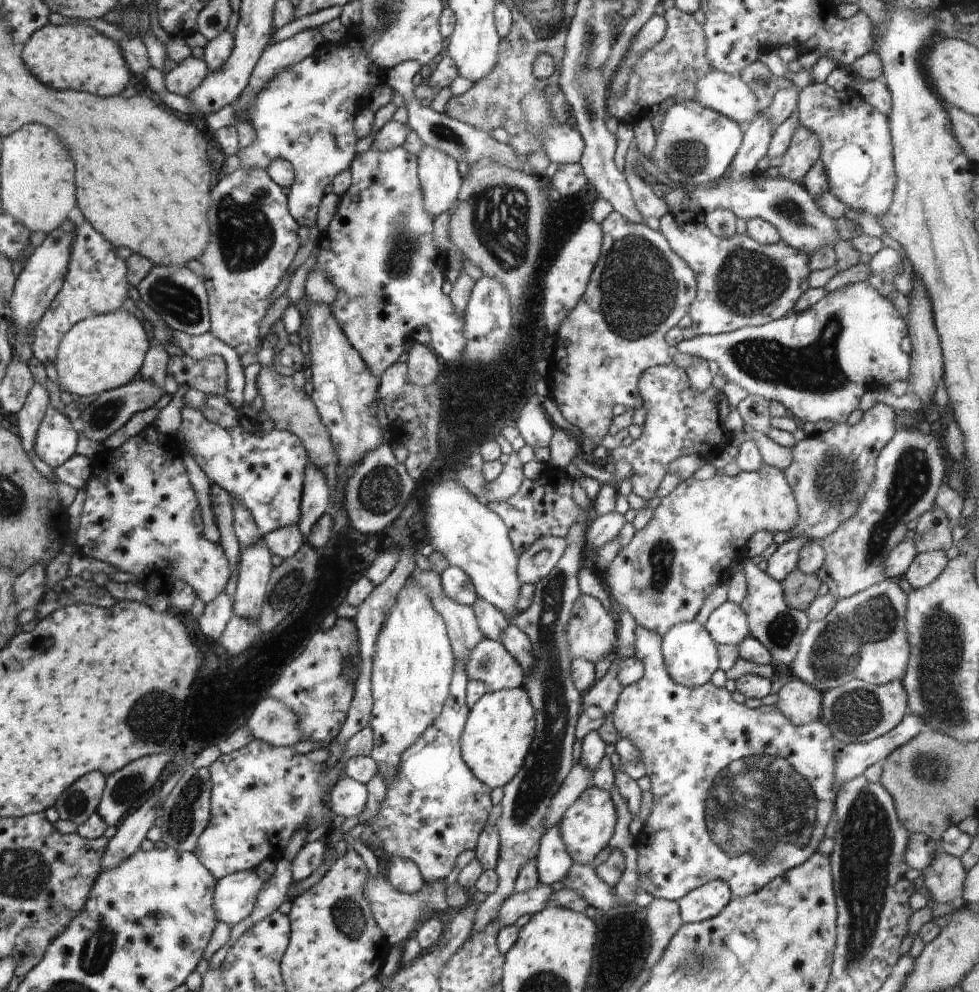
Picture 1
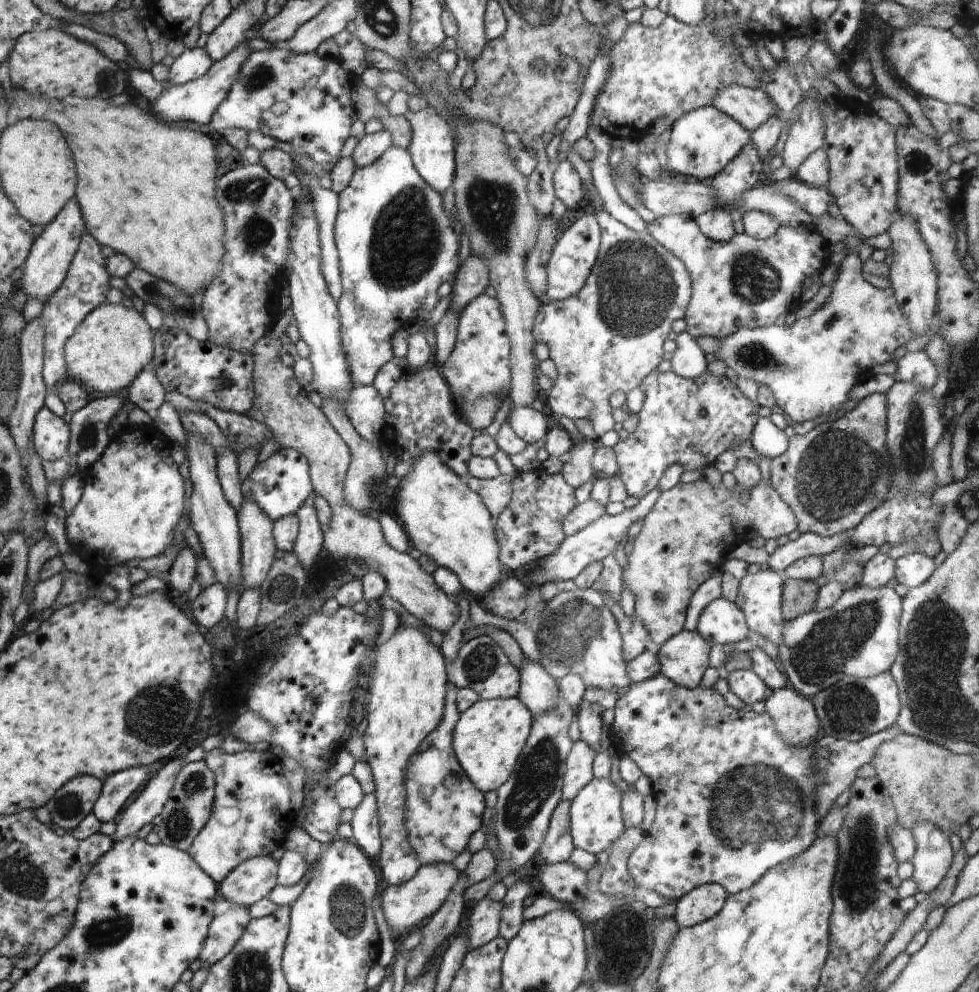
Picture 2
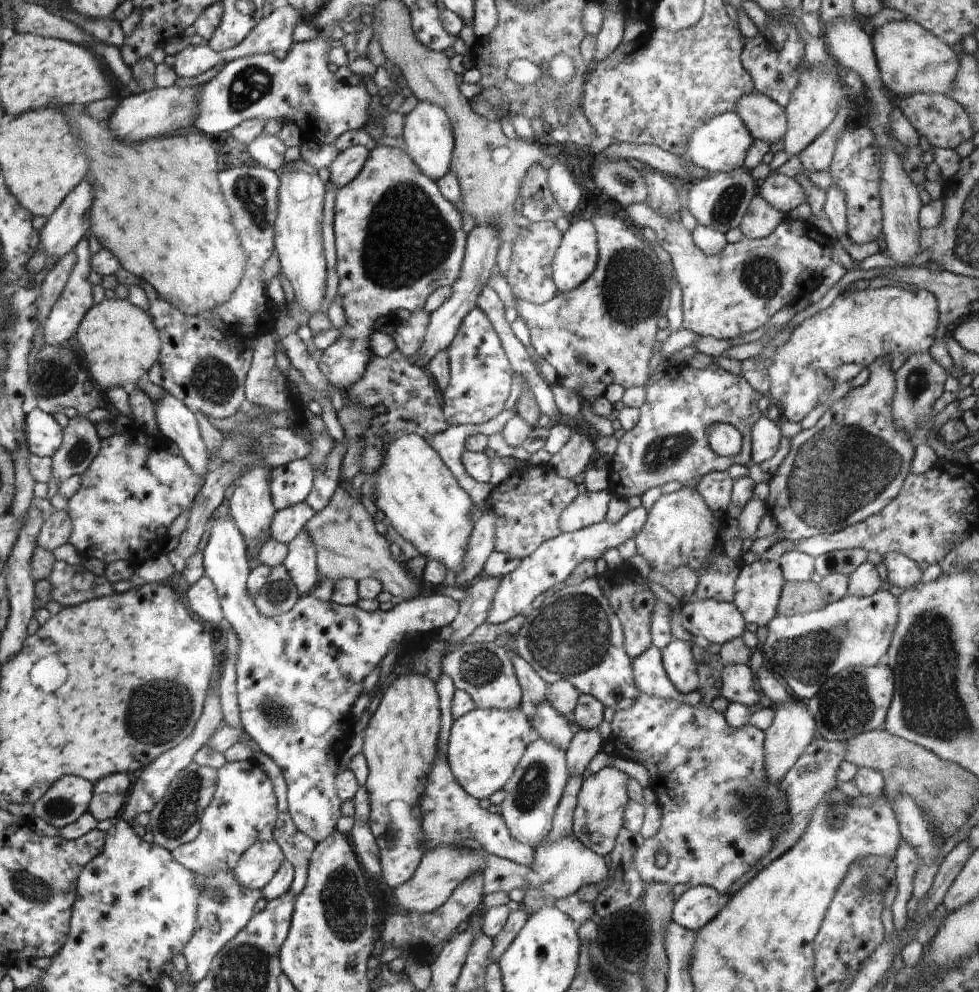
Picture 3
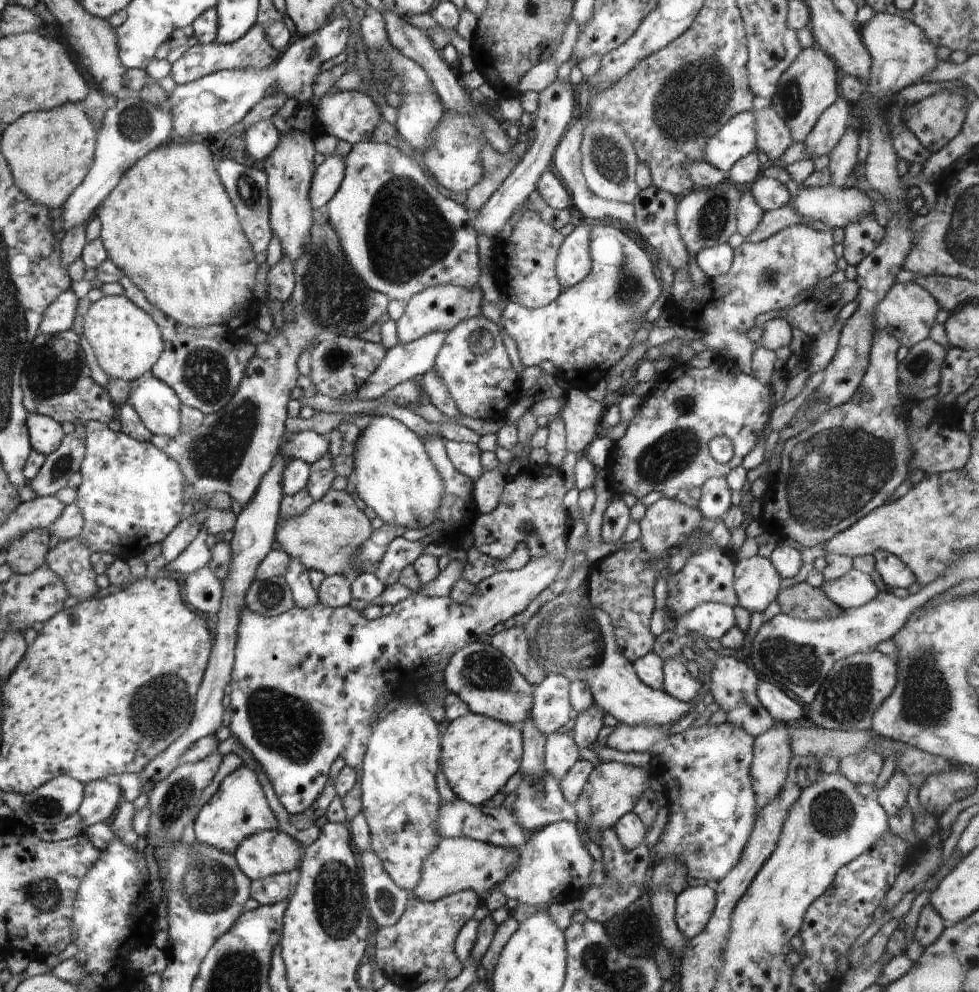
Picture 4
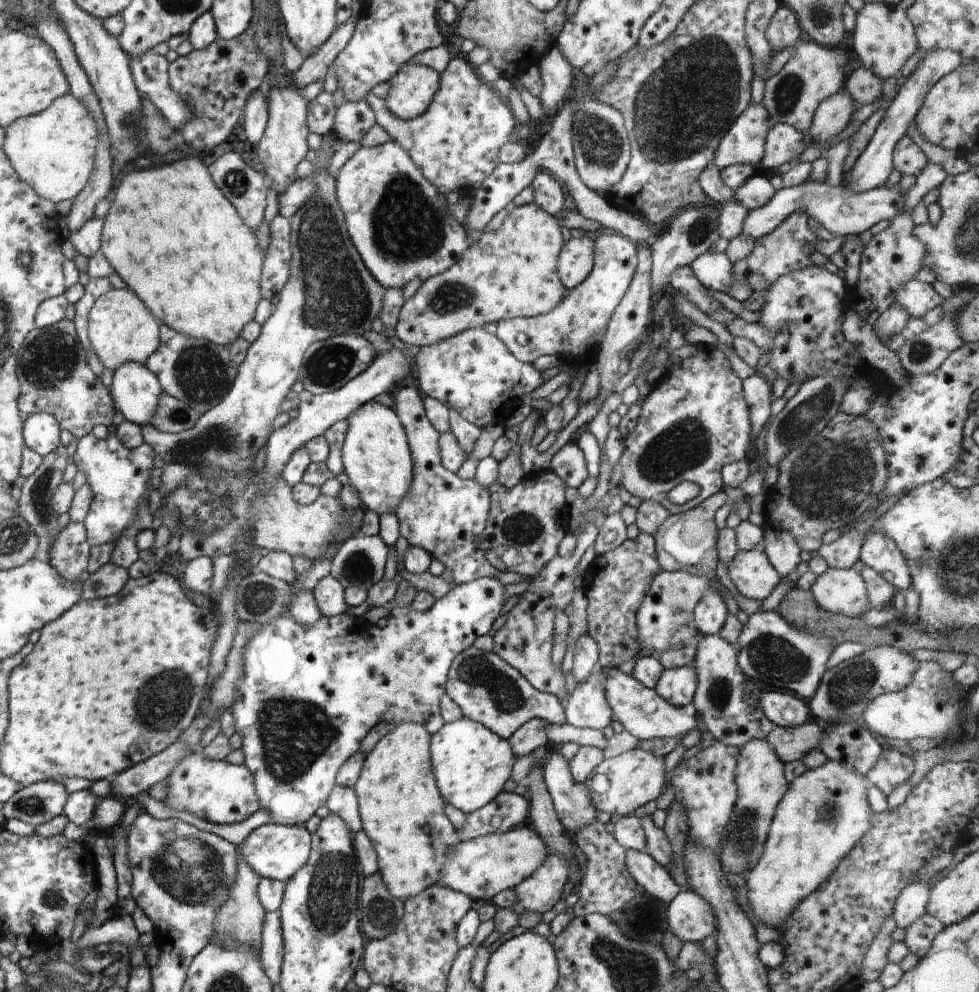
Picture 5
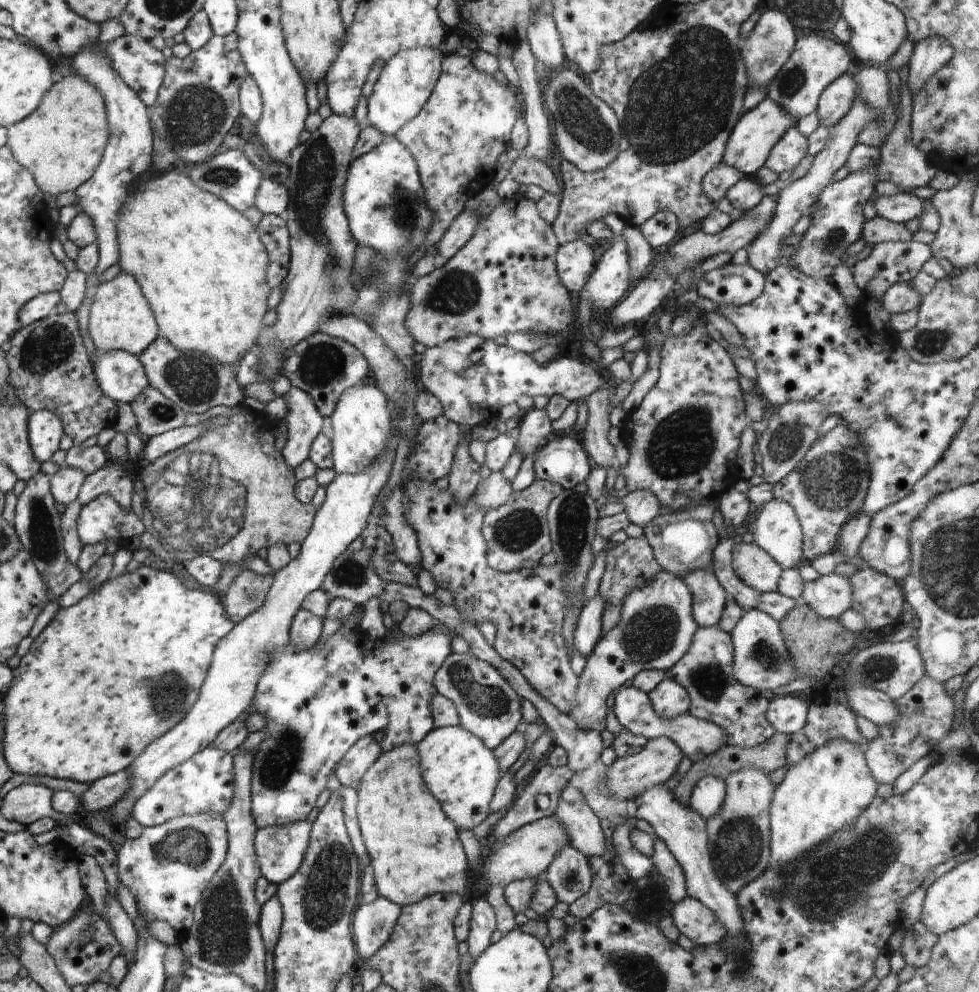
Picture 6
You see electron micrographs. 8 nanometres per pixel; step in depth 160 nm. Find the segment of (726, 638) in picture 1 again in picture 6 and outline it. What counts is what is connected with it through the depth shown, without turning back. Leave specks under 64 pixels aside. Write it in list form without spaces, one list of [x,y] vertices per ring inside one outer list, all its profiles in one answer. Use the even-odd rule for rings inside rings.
[[[712,567],[694,569],[680,577],[692,595],[692,616],[699,627],[719,624],[728,594],[718,582]]]

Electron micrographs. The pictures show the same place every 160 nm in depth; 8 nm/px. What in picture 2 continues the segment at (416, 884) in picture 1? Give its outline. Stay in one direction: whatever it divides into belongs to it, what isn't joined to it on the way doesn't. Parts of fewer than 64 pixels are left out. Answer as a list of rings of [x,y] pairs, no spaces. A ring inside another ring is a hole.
[[[422,624],[400,626],[390,639],[378,646],[372,654],[375,674],[369,685],[367,699],[366,732],[362,736],[366,763],[372,770],[378,800],[380,820],[380,868],[389,886],[400,886],[412,880],[420,862],[408,842],[404,826],[406,790],[404,776],[410,756],[418,750],[422,740],[433,732],[440,722],[445,708],[448,674],[446,660],[440,646],[434,645]]]

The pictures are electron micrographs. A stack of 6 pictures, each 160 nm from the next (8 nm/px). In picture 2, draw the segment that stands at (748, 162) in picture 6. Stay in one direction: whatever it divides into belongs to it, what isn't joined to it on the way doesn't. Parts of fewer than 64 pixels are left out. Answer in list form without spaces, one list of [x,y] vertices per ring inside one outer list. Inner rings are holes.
[[[711,105],[682,114],[668,128],[666,142],[668,156],[665,165],[668,173],[687,180],[711,181],[751,142],[751,133]]]

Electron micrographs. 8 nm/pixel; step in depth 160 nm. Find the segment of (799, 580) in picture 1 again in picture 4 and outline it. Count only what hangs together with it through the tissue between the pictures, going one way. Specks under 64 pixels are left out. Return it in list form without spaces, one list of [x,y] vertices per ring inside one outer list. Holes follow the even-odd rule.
[[[806,582],[795,584],[790,588],[780,589],[778,597],[778,604],[781,608],[781,612],[785,615],[799,618],[820,618],[822,621],[826,621],[828,616],[834,617],[841,613],[841,608],[836,606],[835,602],[832,602],[822,588],[813,588]]]

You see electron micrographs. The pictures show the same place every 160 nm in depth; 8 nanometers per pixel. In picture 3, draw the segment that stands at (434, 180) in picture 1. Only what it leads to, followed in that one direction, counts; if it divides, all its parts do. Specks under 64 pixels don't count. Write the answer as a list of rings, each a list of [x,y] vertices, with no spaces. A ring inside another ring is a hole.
[[[418,101],[414,109],[405,116],[402,136],[407,146],[406,153],[426,176],[437,181],[450,171],[455,138],[449,116],[440,106],[428,101]]]

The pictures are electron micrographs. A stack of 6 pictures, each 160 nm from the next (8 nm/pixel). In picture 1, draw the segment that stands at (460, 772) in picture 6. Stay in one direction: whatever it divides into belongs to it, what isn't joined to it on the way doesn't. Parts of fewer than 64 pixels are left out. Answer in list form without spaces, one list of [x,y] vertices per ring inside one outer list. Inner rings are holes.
[[[512,688],[487,692],[470,709],[460,740],[462,758],[475,778],[488,788],[504,787],[524,766],[534,734],[536,714],[526,689]]]

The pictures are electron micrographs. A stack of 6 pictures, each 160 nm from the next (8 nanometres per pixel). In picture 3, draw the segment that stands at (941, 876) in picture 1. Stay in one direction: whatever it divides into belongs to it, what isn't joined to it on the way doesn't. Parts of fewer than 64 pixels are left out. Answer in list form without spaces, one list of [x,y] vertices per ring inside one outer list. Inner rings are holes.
[[[900,793],[891,806],[898,819],[901,838],[911,844],[919,854],[921,863],[914,877],[913,896],[922,901],[932,886],[943,859],[940,856],[942,845],[933,841],[933,833],[914,799],[906,793]]]

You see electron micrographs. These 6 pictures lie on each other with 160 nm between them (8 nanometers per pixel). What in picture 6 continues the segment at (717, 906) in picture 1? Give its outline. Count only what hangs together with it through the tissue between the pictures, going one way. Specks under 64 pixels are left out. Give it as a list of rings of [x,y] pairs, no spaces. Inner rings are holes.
[[[690,896],[673,905],[670,915],[680,934],[687,936],[698,947],[717,945],[727,936],[727,928],[712,909]]]

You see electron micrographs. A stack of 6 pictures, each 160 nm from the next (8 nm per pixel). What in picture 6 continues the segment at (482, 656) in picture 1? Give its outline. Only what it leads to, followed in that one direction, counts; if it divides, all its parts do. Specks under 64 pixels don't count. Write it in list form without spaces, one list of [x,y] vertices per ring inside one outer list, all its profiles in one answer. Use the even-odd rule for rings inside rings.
[[[470,650],[450,653],[434,673],[433,683],[438,694],[454,703],[459,714],[459,725],[492,750],[502,744],[520,724],[520,696],[496,668],[476,658]]]

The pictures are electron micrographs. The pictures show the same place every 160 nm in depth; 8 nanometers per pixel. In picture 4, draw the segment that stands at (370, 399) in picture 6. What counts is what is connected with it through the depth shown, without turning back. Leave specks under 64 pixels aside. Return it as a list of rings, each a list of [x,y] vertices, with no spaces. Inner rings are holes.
[[[373,415],[368,426],[359,432],[354,446],[353,469],[357,482],[351,490],[361,505],[370,506],[386,524],[402,526],[406,530],[426,528],[437,519],[434,517],[434,512],[440,506],[444,485],[417,434],[391,416]]]

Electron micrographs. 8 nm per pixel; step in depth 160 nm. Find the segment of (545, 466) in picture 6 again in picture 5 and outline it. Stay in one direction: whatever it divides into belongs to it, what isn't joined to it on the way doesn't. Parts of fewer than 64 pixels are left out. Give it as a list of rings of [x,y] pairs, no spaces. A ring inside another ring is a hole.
[[[567,443],[550,460],[549,470],[564,480],[566,487],[579,488],[589,478],[587,462],[582,450],[576,444]]]

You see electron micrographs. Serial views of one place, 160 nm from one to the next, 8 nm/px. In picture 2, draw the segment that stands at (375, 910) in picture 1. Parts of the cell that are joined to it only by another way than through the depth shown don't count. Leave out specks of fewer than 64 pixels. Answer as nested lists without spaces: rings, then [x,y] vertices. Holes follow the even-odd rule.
[[[433,863],[421,866],[418,874],[412,880],[408,880],[406,884],[396,887],[388,886],[380,896],[380,902],[384,918],[394,938],[407,932],[408,928],[418,925],[425,918],[436,914],[449,897],[450,890],[458,882],[460,874],[461,872],[458,872],[452,863]]]

